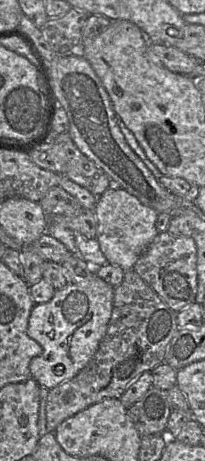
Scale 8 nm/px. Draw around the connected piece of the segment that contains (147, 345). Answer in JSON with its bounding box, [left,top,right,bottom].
[46,268,178,432]

